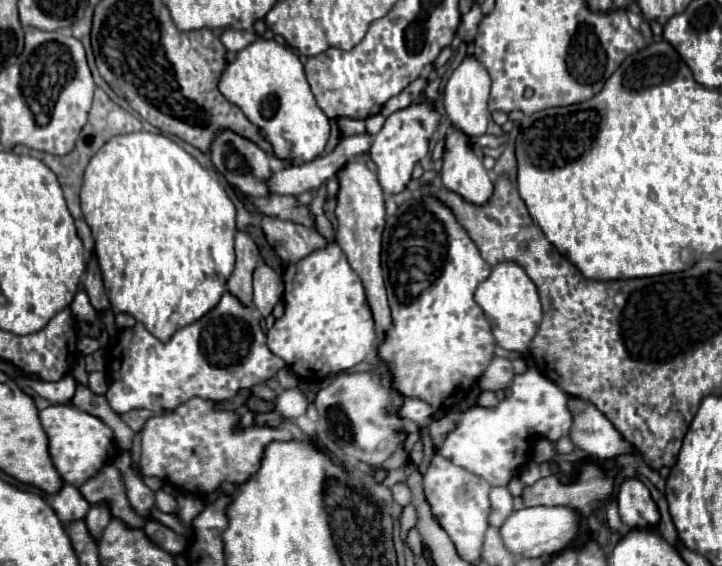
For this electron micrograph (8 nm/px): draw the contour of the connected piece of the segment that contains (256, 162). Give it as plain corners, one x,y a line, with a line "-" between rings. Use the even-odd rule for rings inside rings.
218,130
212,146
210,146
210,160
216,166
216,170
228,180
228,184
236,186
238,190
242,190
244,194
252,194
252,198
260,198
268,194
268,186
264,184
264,180
270,178
272,170
270,170
270,156
252,140
232,132
232,130

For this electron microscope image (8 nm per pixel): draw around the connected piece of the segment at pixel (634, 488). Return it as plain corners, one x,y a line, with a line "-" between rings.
626,478
620,484
616,502
620,508
620,518
628,528
656,526
660,520
658,508
650,498
648,488
638,478

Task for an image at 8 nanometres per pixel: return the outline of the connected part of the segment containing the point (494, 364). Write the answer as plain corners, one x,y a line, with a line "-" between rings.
494,358
478,384
482,390
500,390
506,388
512,382
512,378
514,378
512,362
508,358

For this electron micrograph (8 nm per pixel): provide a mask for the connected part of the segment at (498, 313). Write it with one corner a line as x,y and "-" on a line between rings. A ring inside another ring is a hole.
502,262
494,266
492,274
476,288
474,300
488,316
492,324
492,334
498,346
506,350
516,350
516,352
528,350
542,322
542,306
540,306
534,282
526,276
526,272
516,262

